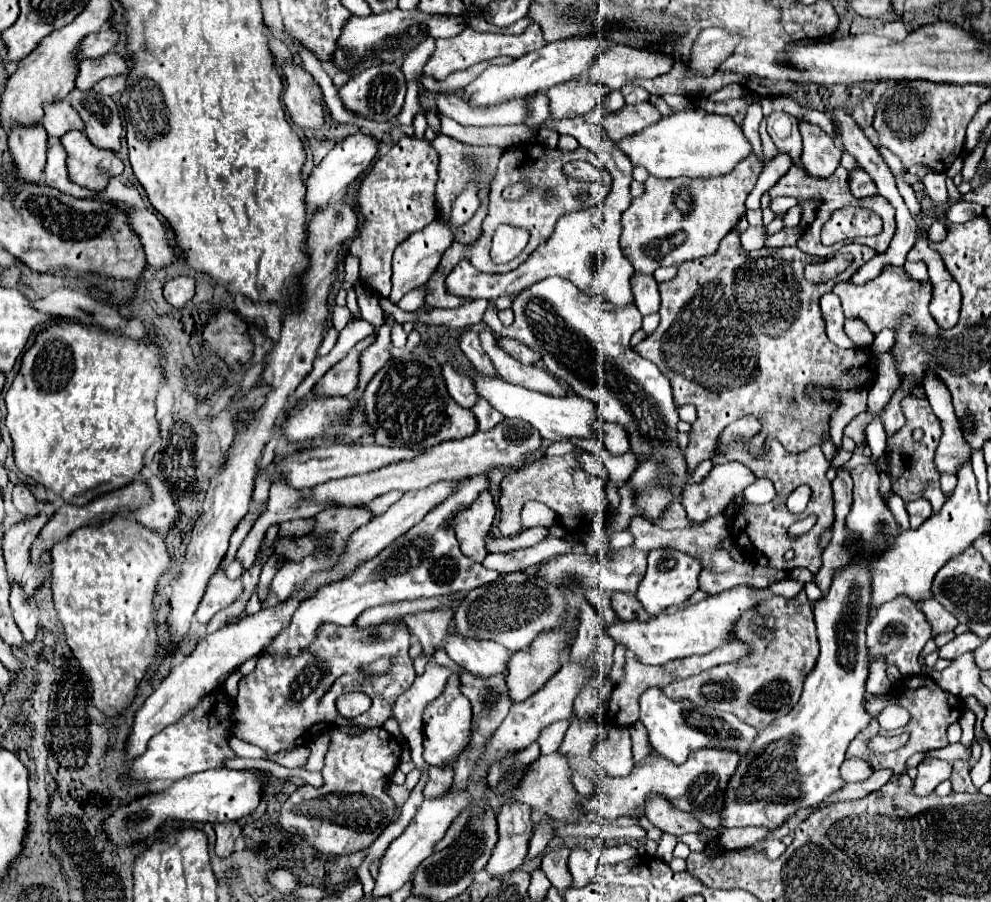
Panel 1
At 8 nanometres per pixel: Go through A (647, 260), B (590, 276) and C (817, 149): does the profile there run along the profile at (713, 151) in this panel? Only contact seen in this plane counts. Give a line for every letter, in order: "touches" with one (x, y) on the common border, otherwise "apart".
A: touches (699, 176)
B: touches (623, 153)
C: apart

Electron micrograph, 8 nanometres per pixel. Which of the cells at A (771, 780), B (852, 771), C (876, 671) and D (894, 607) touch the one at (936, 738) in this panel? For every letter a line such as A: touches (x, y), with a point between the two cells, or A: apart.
A: touches (861, 730)
B: touches (862, 760)
C: touches (881, 695)
D: touches (910, 676)

